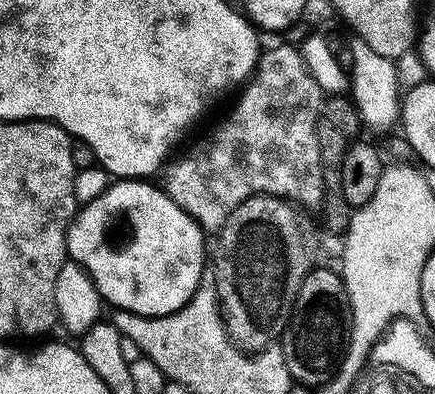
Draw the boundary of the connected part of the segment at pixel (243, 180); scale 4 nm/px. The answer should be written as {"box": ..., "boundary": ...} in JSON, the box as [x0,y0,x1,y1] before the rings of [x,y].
{"box":[162,45,326,235],"boundary":[[[280,45],[269,53],[267,50],[240,95],[228,118],[213,131],[212,138],[194,146],[185,157],[177,156],[162,173],[164,192],[174,199],[174,203],[178,203],[178,207],[182,207],[182,211],[186,211],[186,215],[193,217],[208,235],[223,231],[234,211],[255,197],[280,197],[305,211],[319,210],[324,204],[318,123],[326,94],[307,69],[301,50],[296,45]]]}

